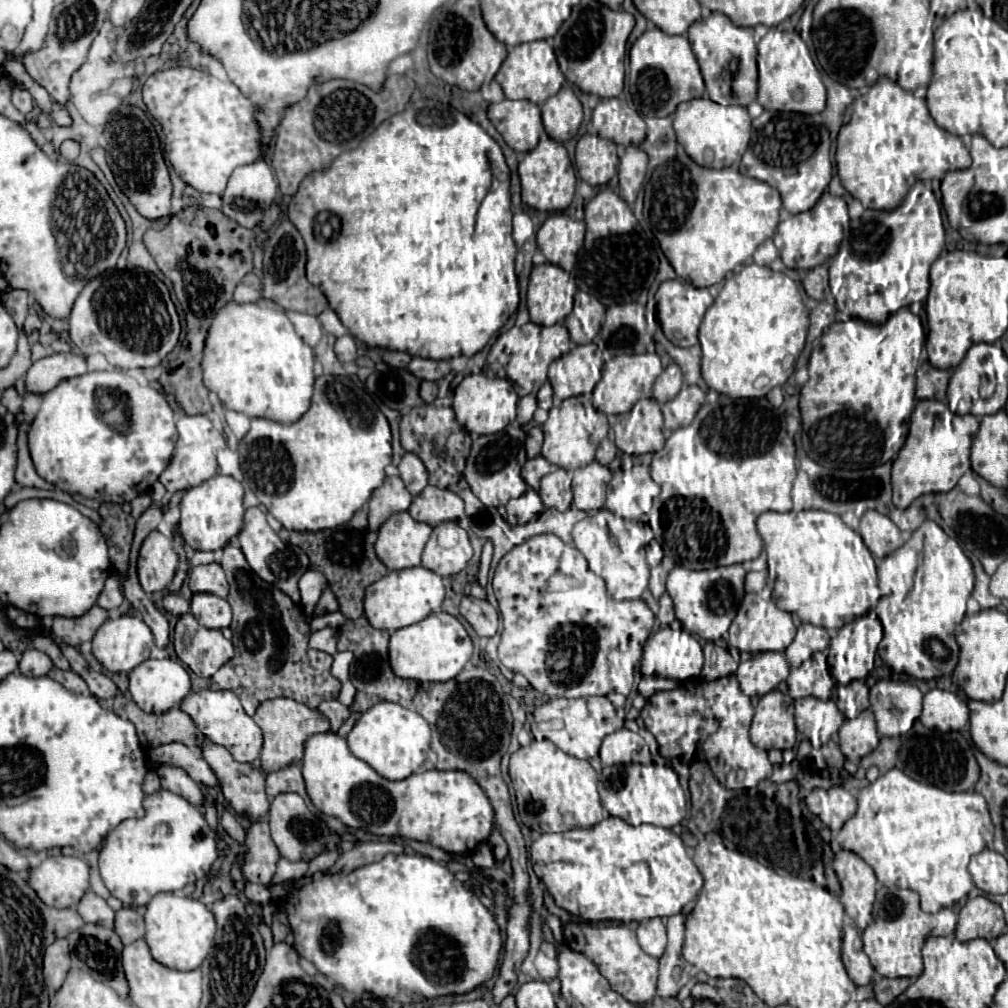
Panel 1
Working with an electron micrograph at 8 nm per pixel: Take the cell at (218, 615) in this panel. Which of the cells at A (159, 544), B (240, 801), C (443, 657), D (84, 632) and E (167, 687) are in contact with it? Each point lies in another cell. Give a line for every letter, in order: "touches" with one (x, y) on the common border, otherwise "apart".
A: apart
B: apart
C: apart
D: apart
E: apart

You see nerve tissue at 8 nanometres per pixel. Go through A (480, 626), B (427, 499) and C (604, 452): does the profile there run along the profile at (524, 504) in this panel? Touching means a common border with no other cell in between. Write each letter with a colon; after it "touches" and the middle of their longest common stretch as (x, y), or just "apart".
A: apart
B: apart
C: apart

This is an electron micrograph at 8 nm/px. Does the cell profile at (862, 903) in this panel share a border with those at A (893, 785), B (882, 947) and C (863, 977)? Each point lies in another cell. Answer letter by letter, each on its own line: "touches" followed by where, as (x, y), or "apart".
A: touches (862, 860)
B: touches (872, 909)
C: touches (855, 927)

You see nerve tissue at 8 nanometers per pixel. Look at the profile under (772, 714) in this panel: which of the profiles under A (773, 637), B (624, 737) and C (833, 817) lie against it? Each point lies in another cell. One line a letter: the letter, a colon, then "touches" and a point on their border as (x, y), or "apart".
A: apart
B: apart
C: apart

